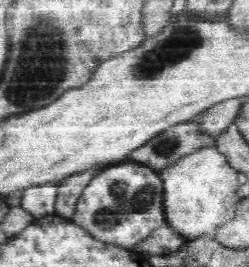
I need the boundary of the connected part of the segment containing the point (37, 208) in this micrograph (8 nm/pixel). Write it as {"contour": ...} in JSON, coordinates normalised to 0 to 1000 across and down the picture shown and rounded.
{"contour":[[[189,674],[116,697],[64,757],[153,824],[173,828],[177,816],[205,813],[221,794],[237,689],[241,682],[229,674]]]}

